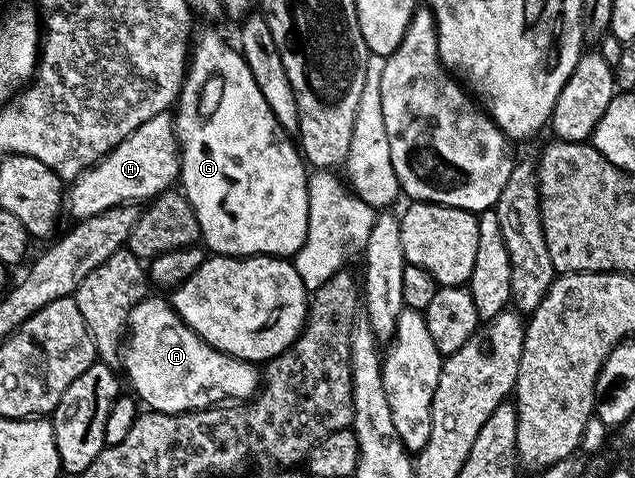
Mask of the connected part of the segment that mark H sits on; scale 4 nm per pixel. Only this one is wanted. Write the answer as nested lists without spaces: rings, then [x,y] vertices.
[[[168,112],[147,119],[127,139],[102,157],[97,164],[85,169],[78,177],[72,178],[67,189],[67,209],[77,219],[94,217],[116,205],[148,202],[166,192],[169,185],[178,180],[181,171],[181,155],[175,121]]]

